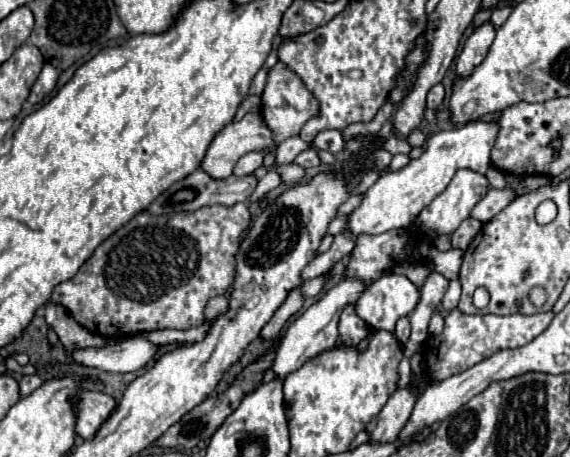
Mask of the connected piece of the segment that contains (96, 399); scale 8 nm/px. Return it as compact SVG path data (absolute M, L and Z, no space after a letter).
M81 391L79 395L79 417L77 417L77 435L83 439L93 439L99 427L115 411L117 401L111 395L101 391Z

